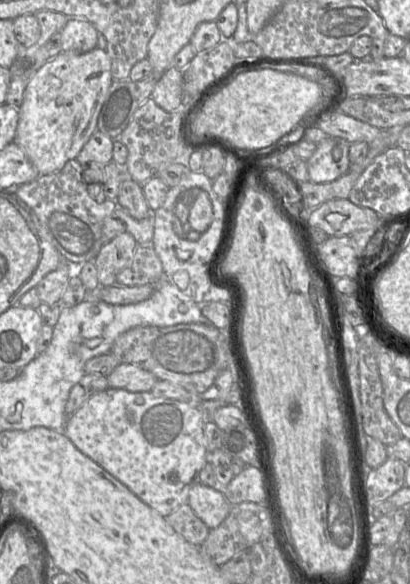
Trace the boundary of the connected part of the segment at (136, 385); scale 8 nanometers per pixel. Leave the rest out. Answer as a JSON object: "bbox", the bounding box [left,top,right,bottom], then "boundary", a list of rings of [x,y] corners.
{"bbox":[108,363,158,392],"boundary":[[[120,363],[109,376],[108,387],[129,392],[149,392],[158,379],[151,372],[133,364]]]}

